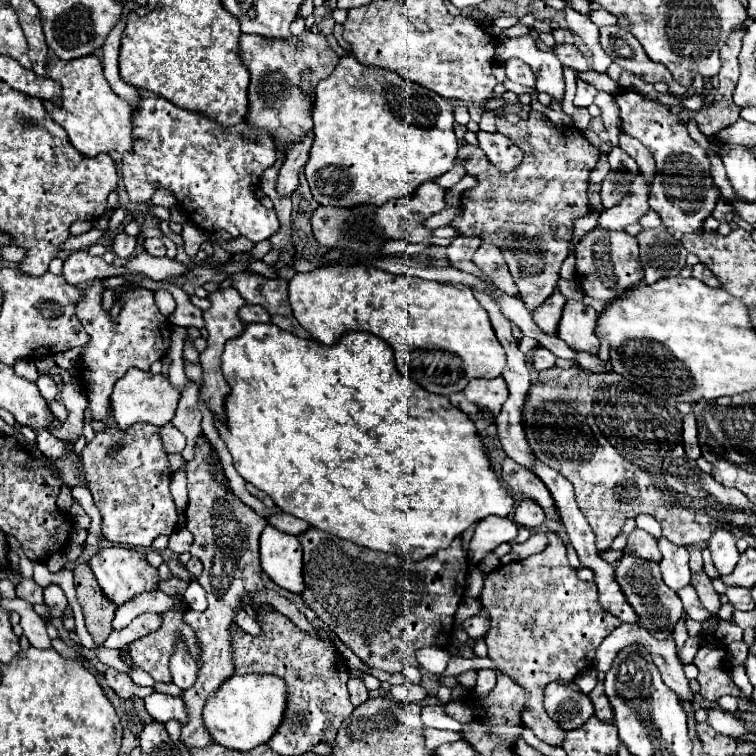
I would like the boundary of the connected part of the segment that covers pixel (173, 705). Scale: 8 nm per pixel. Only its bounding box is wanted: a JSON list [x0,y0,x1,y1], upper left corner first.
[144,692,186,724]

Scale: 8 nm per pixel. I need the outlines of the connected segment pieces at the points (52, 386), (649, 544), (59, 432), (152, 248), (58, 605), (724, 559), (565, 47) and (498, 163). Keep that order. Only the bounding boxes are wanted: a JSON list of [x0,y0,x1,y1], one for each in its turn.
[[36,376,60,402],[626,528,660,562],[50,412,84,444],[144,238,166,257],[44,584,68,618],[708,526,738,576],[556,44,590,72],[476,130,522,172]]

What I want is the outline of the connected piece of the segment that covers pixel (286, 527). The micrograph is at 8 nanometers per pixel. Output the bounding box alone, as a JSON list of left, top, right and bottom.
[268,512,310,536]

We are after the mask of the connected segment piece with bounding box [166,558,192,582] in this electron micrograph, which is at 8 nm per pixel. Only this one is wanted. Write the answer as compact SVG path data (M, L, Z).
M170 558L166 564L168 564L172 576L176 576L176 578L180 578L180 580L184 580L184 582L190 582L190 580L192 580L190 572L188 572L180 562L178 562L178 558Z

